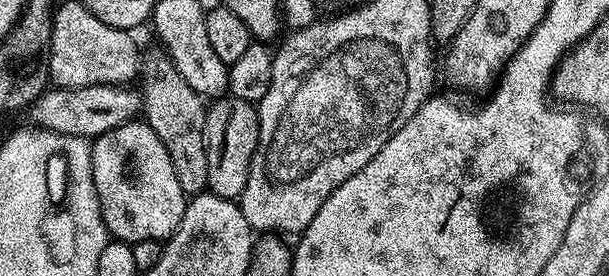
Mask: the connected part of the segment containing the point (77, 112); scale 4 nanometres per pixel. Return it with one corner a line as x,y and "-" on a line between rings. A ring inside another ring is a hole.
127,84
82,86
76,90
48,88
44,90
40,98
36,99
34,106
30,107
29,114
35,117
36,127
94,140
100,134
109,132
118,126
124,126
126,122
132,121
140,113
140,91
130,90
131,88

